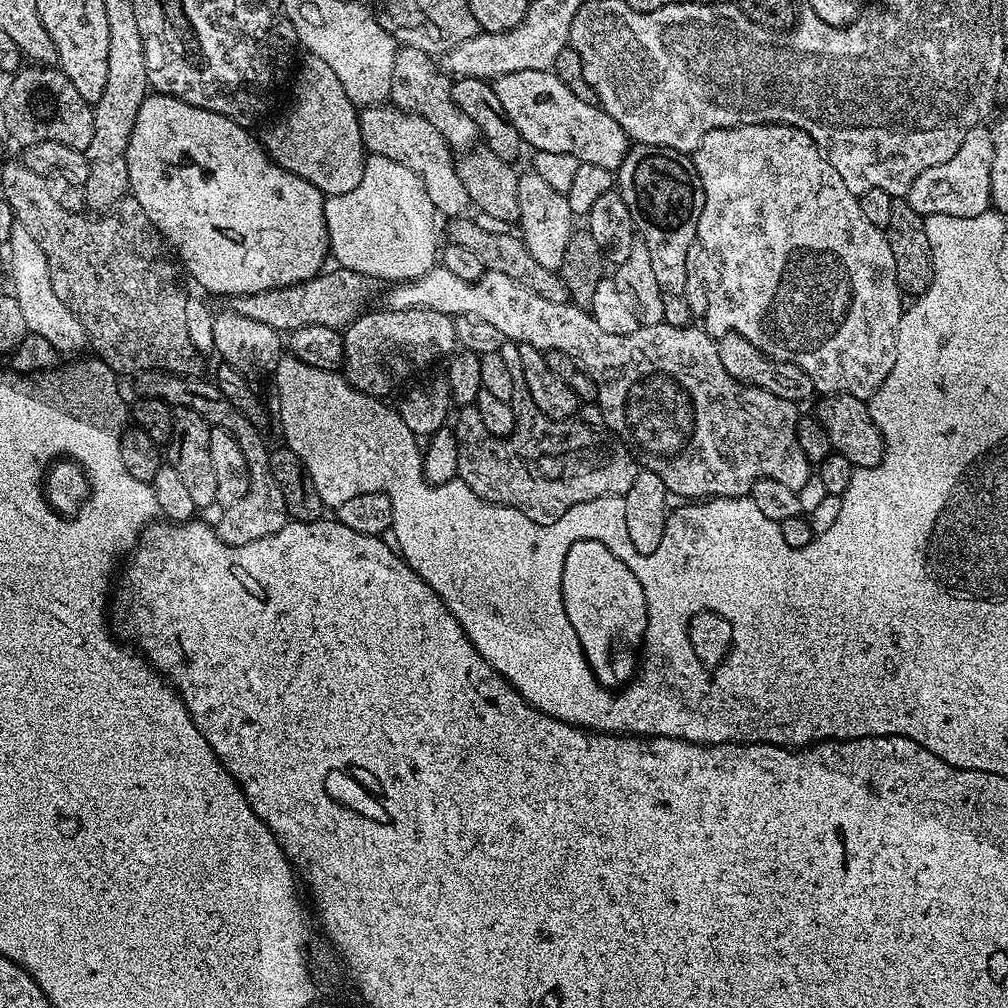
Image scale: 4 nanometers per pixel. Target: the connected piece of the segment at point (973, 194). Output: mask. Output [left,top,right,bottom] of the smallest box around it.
[906,123,994,218]

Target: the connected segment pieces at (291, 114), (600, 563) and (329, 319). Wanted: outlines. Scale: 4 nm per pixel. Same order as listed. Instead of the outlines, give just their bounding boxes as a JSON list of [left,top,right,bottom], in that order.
[[262,55,366,197],[560,540,638,690],[230,268,374,334]]

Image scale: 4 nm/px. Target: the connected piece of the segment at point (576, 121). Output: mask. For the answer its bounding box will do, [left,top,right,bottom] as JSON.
[492,70,630,169]

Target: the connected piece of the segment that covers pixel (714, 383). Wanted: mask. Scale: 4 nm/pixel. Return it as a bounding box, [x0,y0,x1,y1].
[382,266,810,498]

